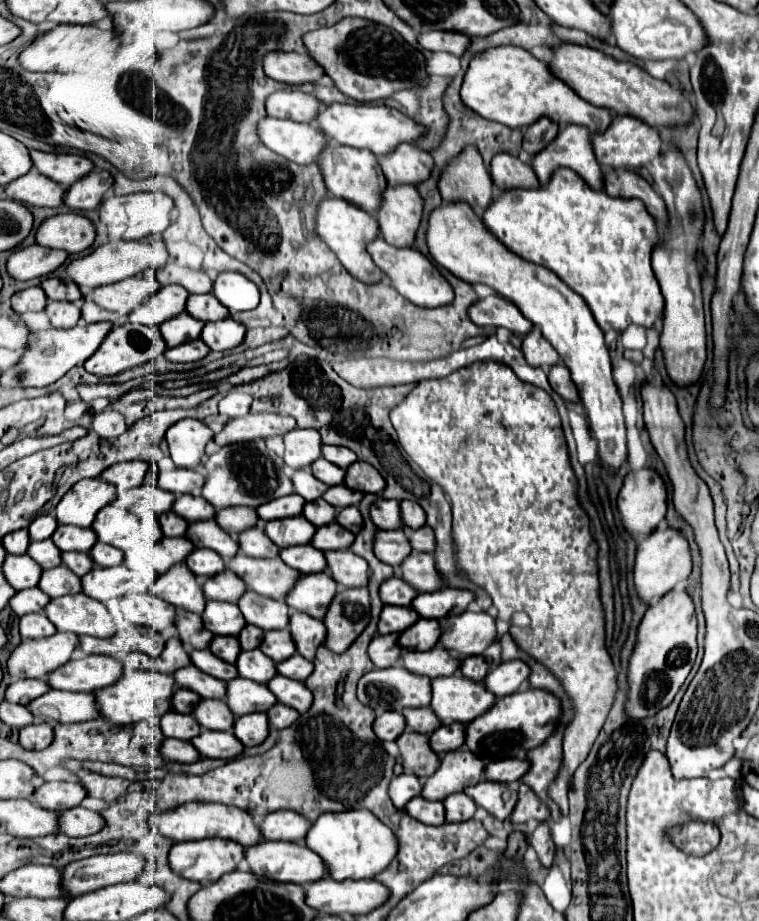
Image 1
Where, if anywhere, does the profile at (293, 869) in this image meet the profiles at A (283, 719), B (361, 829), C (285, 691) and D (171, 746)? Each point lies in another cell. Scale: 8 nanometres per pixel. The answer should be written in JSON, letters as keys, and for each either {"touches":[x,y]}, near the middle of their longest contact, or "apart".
{"A":"apart","B":{"touches":[318,857]},"C":"apart","D":"apart"}

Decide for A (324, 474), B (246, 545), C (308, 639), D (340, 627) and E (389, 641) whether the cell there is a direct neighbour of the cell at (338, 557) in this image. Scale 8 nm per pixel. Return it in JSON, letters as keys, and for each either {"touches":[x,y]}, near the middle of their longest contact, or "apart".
{"A":"apart","B":"apart","C":"apart","D":{"touches":[353,587]},"E":"apart"}

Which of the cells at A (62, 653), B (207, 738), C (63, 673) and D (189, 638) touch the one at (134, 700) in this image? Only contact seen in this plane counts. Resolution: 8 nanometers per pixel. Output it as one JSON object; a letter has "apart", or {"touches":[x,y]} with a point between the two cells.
{"A":"apart","B":"apart","C":{"touches":[109,684]},"D":"apart"}

